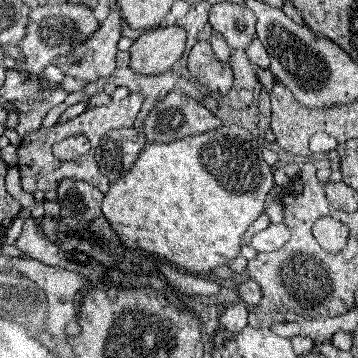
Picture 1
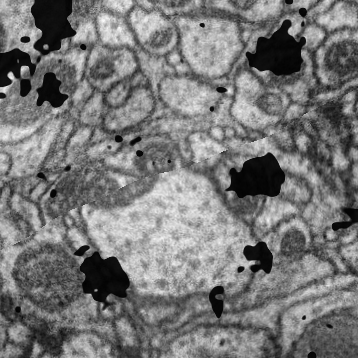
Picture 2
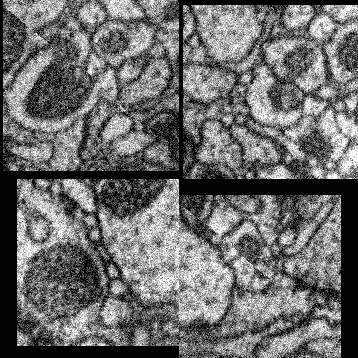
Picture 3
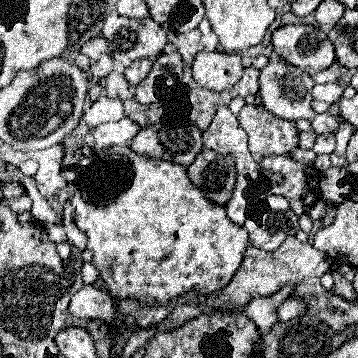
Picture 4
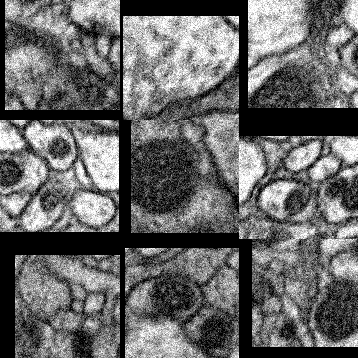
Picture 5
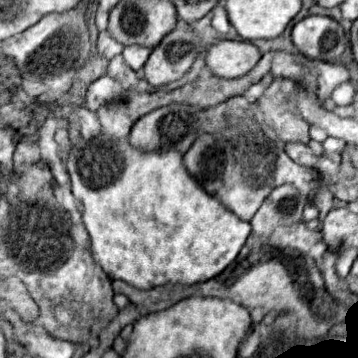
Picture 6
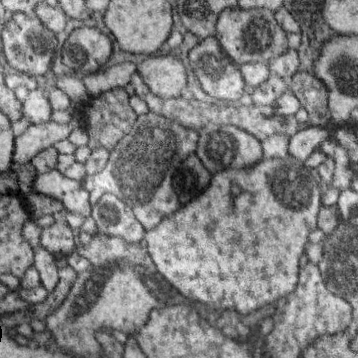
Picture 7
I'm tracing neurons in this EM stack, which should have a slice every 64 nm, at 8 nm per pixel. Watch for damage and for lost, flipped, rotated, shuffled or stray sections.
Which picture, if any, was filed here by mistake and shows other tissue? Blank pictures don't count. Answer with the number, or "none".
none

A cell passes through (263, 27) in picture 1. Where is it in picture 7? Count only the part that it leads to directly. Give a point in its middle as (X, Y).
(355, 72)

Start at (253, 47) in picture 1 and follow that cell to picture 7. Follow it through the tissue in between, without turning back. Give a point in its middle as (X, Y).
(284, 66)

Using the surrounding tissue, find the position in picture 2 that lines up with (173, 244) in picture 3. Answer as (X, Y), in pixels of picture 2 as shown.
(163, 243)

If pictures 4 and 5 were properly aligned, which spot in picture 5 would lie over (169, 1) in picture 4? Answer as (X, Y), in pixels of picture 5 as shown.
(48, 139)

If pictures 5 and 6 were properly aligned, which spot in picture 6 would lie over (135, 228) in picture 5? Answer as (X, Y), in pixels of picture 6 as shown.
(3, 287)

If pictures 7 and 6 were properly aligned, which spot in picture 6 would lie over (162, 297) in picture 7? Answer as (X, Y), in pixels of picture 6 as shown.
(228, 283)

